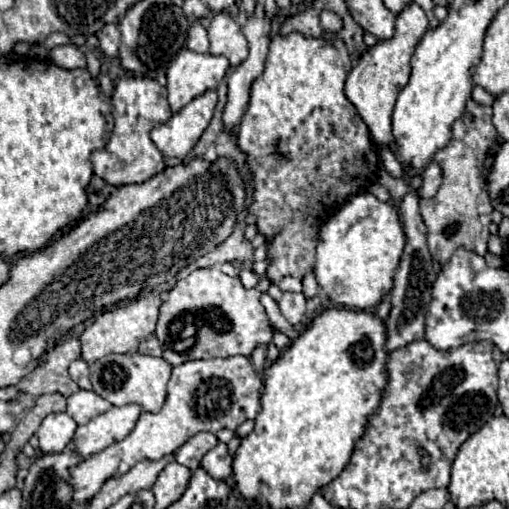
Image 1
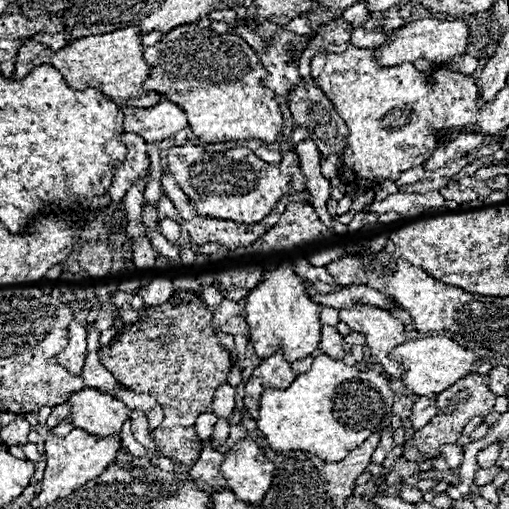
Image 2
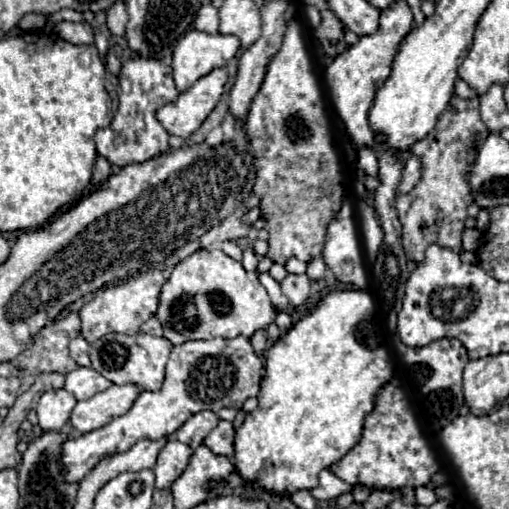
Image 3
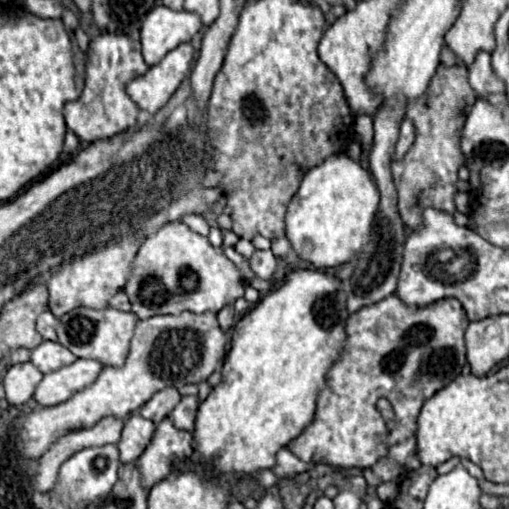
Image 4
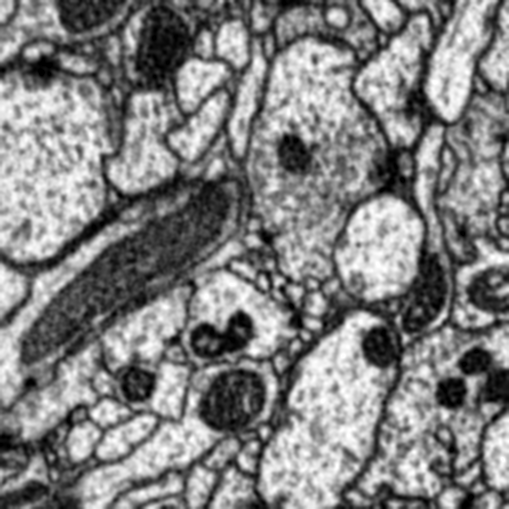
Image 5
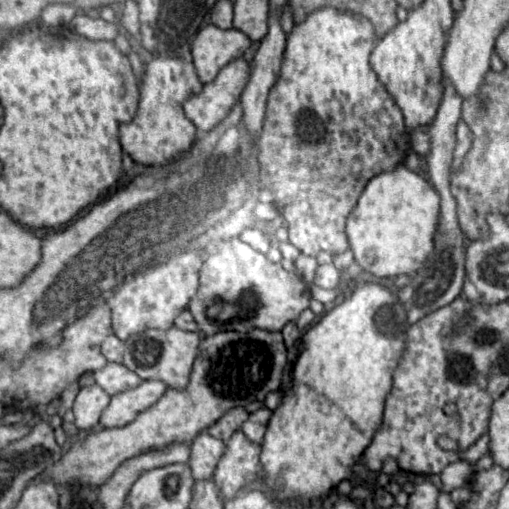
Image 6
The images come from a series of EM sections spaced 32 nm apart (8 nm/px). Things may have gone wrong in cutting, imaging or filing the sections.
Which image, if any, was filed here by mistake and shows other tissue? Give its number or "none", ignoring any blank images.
2

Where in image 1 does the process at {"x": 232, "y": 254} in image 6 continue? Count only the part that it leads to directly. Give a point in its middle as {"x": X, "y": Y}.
{"x": 230, "y": 320}

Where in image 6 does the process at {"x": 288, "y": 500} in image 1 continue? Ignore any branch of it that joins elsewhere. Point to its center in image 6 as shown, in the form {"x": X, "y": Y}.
{"x": 344, "y": 368}

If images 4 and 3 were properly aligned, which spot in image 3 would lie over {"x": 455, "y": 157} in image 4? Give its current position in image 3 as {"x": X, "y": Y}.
{"x": 464, "y": 192}

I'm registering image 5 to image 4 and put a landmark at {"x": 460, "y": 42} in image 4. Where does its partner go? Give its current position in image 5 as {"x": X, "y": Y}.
{"x": 493, "y": 68}

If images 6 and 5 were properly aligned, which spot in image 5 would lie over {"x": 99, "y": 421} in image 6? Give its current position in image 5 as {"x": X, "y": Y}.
{"x": 93, "y": 455}

